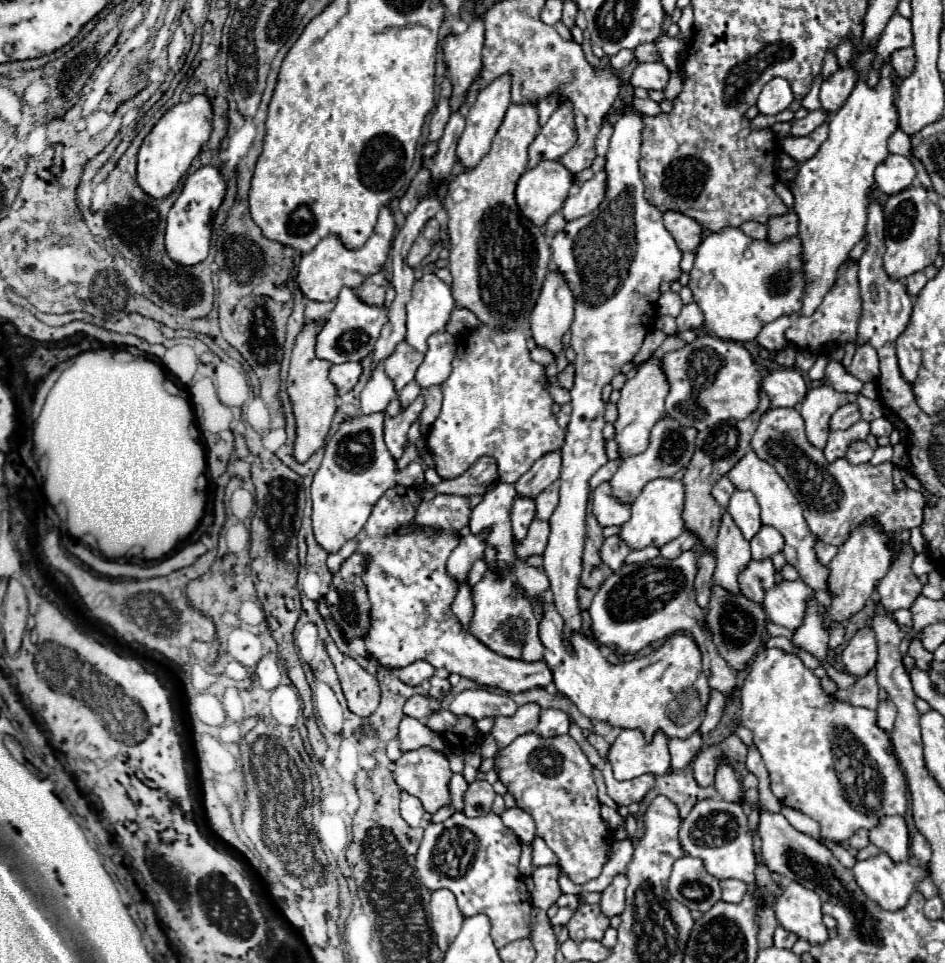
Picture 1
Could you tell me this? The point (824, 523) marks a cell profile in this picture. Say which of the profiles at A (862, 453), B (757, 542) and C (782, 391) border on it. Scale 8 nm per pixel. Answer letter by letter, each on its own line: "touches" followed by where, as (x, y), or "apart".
A: touches (854, 464)
B: apart
C: touches (784, 407)

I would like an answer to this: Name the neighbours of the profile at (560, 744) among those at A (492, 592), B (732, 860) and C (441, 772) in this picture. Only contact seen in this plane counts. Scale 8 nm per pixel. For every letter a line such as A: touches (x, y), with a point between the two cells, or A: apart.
A: apart
B: apart
C: apart

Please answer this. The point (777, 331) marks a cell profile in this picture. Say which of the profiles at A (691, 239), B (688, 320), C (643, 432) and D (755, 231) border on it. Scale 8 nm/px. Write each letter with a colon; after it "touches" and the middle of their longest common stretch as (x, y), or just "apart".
A: apart
B: apart
C: apart
D: apart

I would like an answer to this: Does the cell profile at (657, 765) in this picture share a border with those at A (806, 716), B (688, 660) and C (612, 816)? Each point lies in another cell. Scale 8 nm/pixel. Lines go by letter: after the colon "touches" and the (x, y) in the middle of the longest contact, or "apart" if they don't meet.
A: apart
B: touches (642, 734)
C: apart

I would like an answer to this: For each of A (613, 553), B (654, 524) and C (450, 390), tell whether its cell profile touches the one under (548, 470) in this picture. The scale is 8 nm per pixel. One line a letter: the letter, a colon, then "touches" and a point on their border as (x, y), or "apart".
A: apart
B: apart
C: touches (536, 461)

